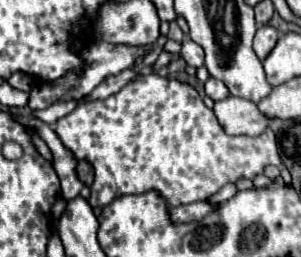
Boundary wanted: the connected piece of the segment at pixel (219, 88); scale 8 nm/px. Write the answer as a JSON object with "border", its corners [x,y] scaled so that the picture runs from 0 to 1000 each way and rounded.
{"border":[[[694,304],[681,319],[681,366],[701,381],[701,389],[741,389],[761,374],[761,350],[754,335],[734,319],[734,311],[714,311],[714,304]]]}

